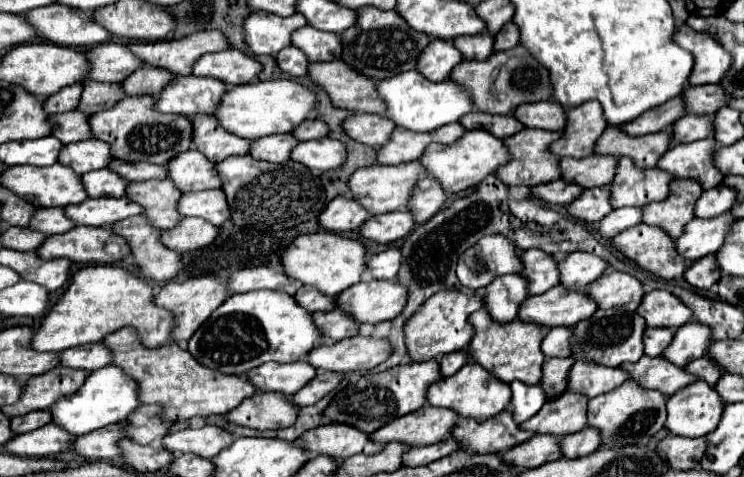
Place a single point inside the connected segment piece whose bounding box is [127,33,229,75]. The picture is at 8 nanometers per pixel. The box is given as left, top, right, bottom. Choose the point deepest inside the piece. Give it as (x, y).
(178, 55)

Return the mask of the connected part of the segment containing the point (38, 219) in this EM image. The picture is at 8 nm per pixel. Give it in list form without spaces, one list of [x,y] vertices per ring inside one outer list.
[[[61,207],[39,209],[39,211],[35,211],[35,215],[31,217],[31,223],[29,223],[29,229],[41,231],[41,233],[47,233],[47,235],[65,233],[65,231],[69,231],[73,227],[75,227],[75,223],[65,217]]]

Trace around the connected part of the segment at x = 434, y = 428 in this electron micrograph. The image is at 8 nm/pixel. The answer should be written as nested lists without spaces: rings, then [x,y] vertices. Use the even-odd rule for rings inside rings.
[[[425,405],[415,413],[407,413],[403,417],[397,417],[389,425],[383,425],[375,433],[371,433],[371,441],[397,441],[409,447],[433,445],[449,435],[451,425],[455,425],[455,421],[457,413],[451,413],[451,409],[435,409],[431,405]]]

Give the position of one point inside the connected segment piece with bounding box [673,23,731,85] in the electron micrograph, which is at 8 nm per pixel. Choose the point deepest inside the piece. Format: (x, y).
(711, 61)

